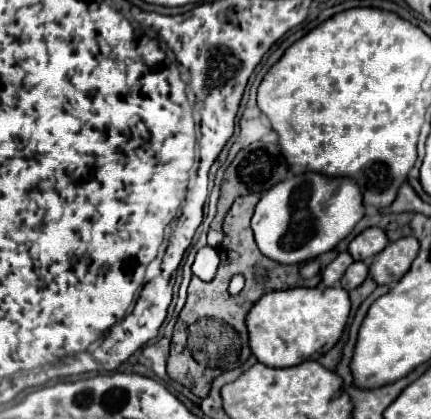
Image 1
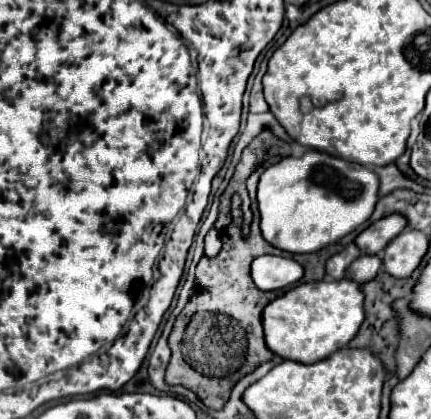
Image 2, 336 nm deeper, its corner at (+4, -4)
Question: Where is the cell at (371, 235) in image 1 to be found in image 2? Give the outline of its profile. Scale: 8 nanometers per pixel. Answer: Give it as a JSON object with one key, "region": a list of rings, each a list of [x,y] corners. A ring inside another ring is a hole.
{"region":[[[399,213],[387,215],[387,217],[383,217],[383,219],[375,221],[373,225],[369,225],[367,229],[363,229],[363,231],[357,235],[355,243],[359,245],[359,249],[361,249],[363,253],[373,255],[373,253],[379,253],[381,249],[385,249],[385,245],[387,245],[393,237],[397,237],[405,227],[407,227],[405,215],[399,215]]]}

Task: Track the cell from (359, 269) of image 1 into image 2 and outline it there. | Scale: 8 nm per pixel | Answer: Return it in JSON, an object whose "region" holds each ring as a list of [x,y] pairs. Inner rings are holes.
{"region":[[[361,255],[347,269],[347,277],[357,283],[367,283],[377,275],[379,267],[381,267],[381,259],[377,255]]]}

